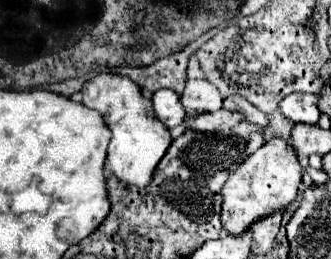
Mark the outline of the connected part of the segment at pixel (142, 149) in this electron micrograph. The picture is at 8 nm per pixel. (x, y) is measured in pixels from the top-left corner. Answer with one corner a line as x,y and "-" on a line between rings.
100,73
94,79
86,81
82,95
82,103
90,109
96,109
112,131
106,157
108,175
116,175
120,181
136,187
146,187
152,181
152,173
158,161
172,143
168,127
162,125
158,117
154,117
152,99
144,97
142,89
138,89
134,81
116,73

